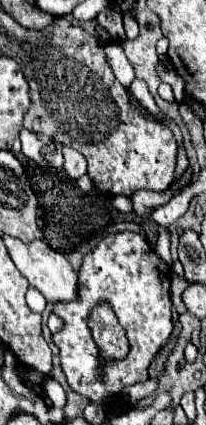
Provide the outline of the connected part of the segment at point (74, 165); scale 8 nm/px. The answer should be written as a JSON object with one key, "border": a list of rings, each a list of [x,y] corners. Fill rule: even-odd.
{"border":[[[65,147],[65,165],[63,171],[71,177],[71,179],[79,179],[87,173],[87,161],[79,151],[73,151],[71,147]]]}

